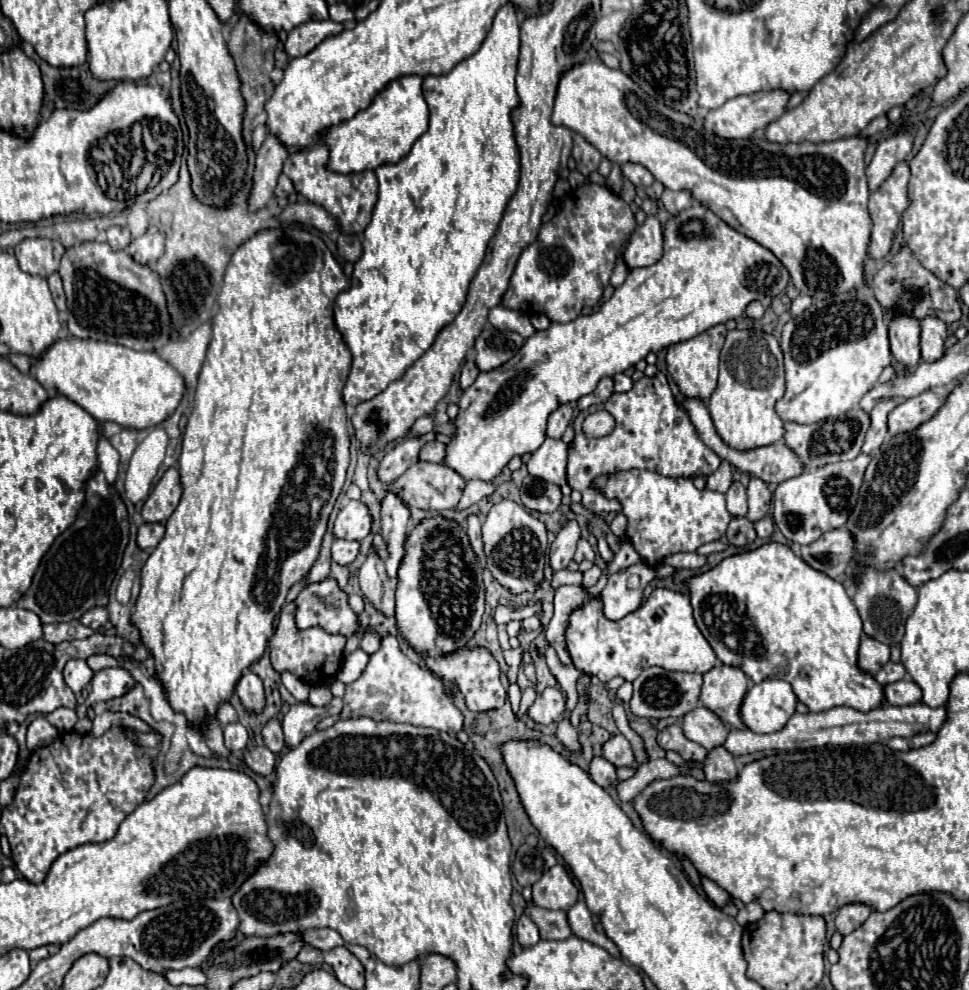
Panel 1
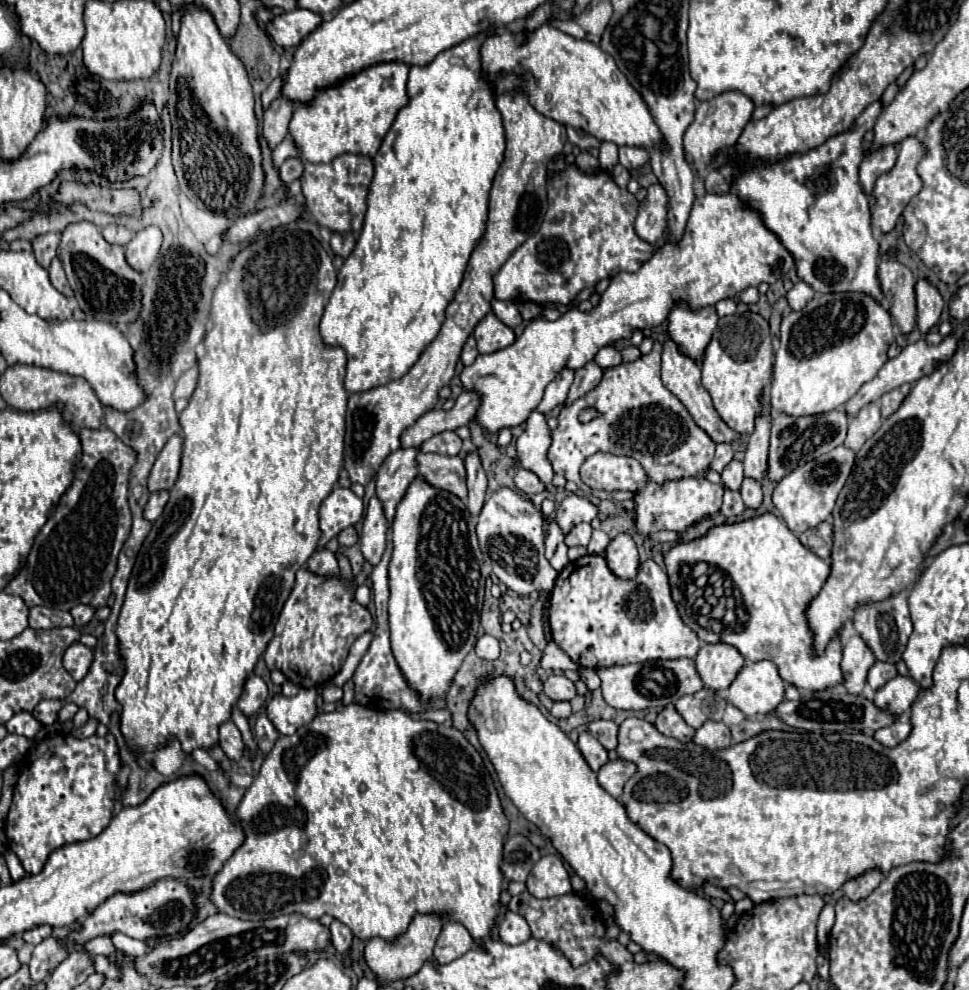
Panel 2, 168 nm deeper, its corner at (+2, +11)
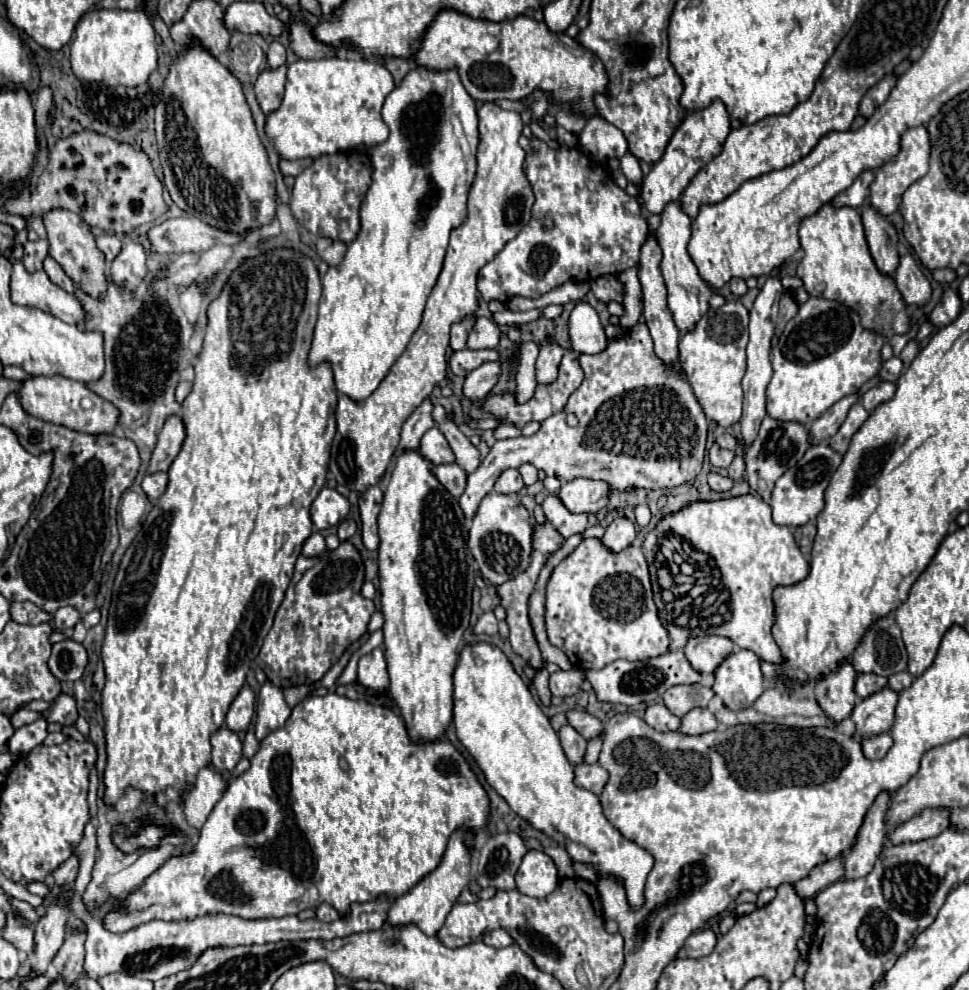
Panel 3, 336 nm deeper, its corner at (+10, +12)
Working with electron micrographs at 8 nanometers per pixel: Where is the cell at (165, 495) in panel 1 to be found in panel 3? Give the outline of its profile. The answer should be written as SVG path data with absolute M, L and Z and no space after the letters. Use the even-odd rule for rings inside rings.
M170 416L162 428L162 432L158 434L158 444L152 452L152 460L148 464L148 474L156 474L156 472L166 472L170 468L170 464L174 462L174 458L180 452L180 446L184 442L184 424L180 416Z

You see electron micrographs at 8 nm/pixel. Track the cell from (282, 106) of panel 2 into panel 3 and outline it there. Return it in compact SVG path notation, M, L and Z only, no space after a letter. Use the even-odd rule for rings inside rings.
M280 66L276 70L266 68L258 76L258 80L254 84L254 92L256 92L258 104L260 104L260 108L262 108L262 112L266 116L280 108L282 92L284 92L284 82L286 82L286 66Z

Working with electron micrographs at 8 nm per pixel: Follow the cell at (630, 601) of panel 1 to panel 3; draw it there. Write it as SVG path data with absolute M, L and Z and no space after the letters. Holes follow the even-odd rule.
M614 518L610 522L610 526L606 528L606 534L602 536L602 544L610 550L610 552L622 552L626 550L632 540L634 540L636 532L634 532L634 522L628 518Z

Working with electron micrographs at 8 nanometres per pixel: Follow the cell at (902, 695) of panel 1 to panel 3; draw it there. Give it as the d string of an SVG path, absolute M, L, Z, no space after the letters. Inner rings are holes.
M882 688L872 696L860 700L860 704L852 710L852 720L856 724L856 736L876 736L880 732L888 732L894 722L894 708L898 702L898 692L892 688Z

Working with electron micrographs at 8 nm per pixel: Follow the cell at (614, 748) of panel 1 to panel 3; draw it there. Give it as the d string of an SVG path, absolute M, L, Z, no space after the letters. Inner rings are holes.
M570 710L568 714L568 724L580 732L586 740L592 740L592 738L598 738L602 732L604 732L604 726L598 718L594 718L592 714L584 712L584 710Z

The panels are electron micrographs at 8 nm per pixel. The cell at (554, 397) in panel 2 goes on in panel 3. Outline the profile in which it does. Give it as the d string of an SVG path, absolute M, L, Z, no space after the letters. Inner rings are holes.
M554 342L540 346L540 356L536 360L536 382L538 384L546 386L546 384L552 384L558 378L562 354L564 354L564 350Z

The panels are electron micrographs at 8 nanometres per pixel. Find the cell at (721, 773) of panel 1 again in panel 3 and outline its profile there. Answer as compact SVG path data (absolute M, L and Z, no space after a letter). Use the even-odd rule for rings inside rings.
M694 708L682 718L680 732L690 734L690 736L700 736L700 734L712 732L716 728L718 728L718 722L708 708Z

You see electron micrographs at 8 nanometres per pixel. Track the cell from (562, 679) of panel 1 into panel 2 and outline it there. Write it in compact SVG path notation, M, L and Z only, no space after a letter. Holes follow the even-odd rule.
M508 487L494 491L484 501L484 507L478 515L476 533L480 539L484 561L492 567L492 573L500 579L500 583L504 583L508 589L520 595L528 595L530 591L542 591L544 595L550 595L554 581L558 577L558 573L544 557L542 525L544 517L532 505L532 501Z

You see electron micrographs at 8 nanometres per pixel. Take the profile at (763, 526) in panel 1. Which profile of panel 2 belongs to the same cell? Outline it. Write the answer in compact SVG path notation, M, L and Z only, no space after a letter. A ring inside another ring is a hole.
M744 477L740 495L742 495L746 507L760 507L760 503L762 503L762 489L760 489L760 483L754 481L752 477Z

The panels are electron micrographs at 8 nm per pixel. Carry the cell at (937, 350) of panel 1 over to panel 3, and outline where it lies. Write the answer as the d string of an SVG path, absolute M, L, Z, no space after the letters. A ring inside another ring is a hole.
M912 256L900 258L900 266L894 276L896 288L900 290L906 306L918 306L922 308L930 296L932 296L932 286L922 274L922 270L916 266Z

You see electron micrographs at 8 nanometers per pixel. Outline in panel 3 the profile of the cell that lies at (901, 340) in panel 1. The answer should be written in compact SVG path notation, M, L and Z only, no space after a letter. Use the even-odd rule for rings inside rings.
M870 206L864 208L862 222L876 268L886 276L894 276L900 262L900 256L896 252L898 236L894 226L884 216L878 216L878 212L874 212L874 208Z

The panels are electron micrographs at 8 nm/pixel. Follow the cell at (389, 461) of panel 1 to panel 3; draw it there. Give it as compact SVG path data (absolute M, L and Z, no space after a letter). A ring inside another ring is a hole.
M482 364L482 368L476 368L474 372L470 372L462 386L464 398L470 402L478 402L478 400L486 398L486 394L498 382L500 372L502 372L500 364Z

